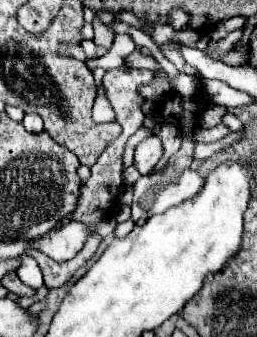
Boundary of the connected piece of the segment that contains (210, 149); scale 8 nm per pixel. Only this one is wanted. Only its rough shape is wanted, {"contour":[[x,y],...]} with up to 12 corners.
{"contour":[[233,132],[216,143],[195,145],[194,158],[204,159],[231,145],[241,135]]}

